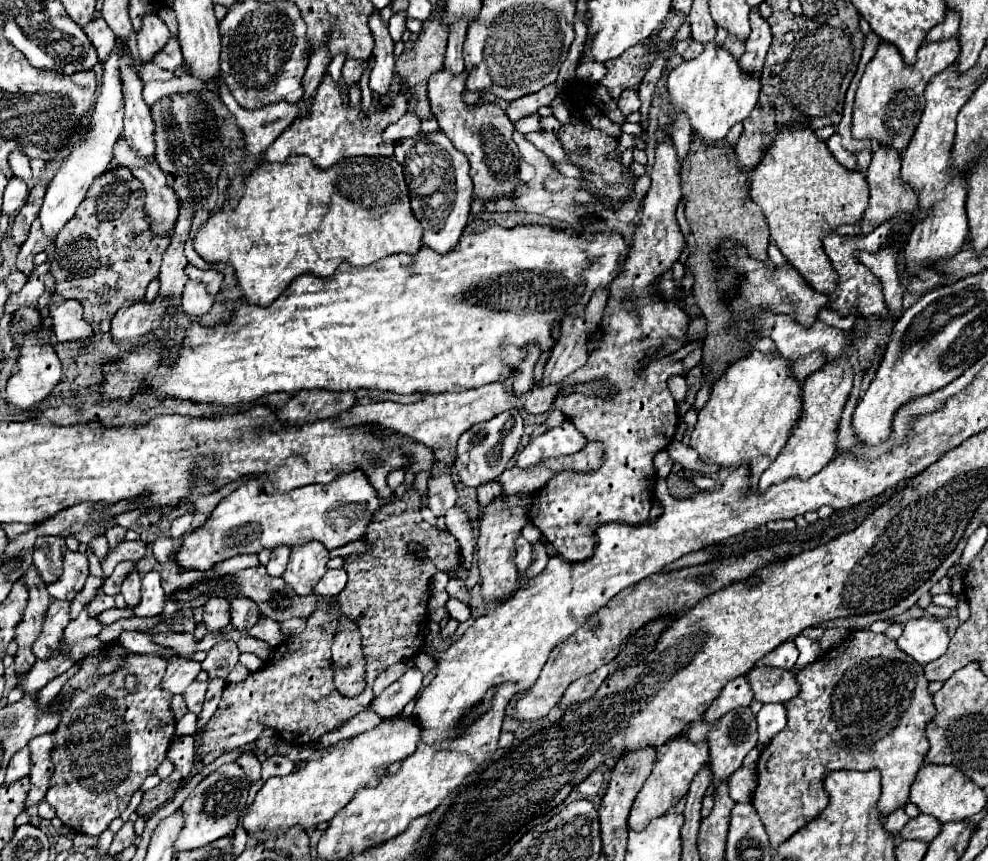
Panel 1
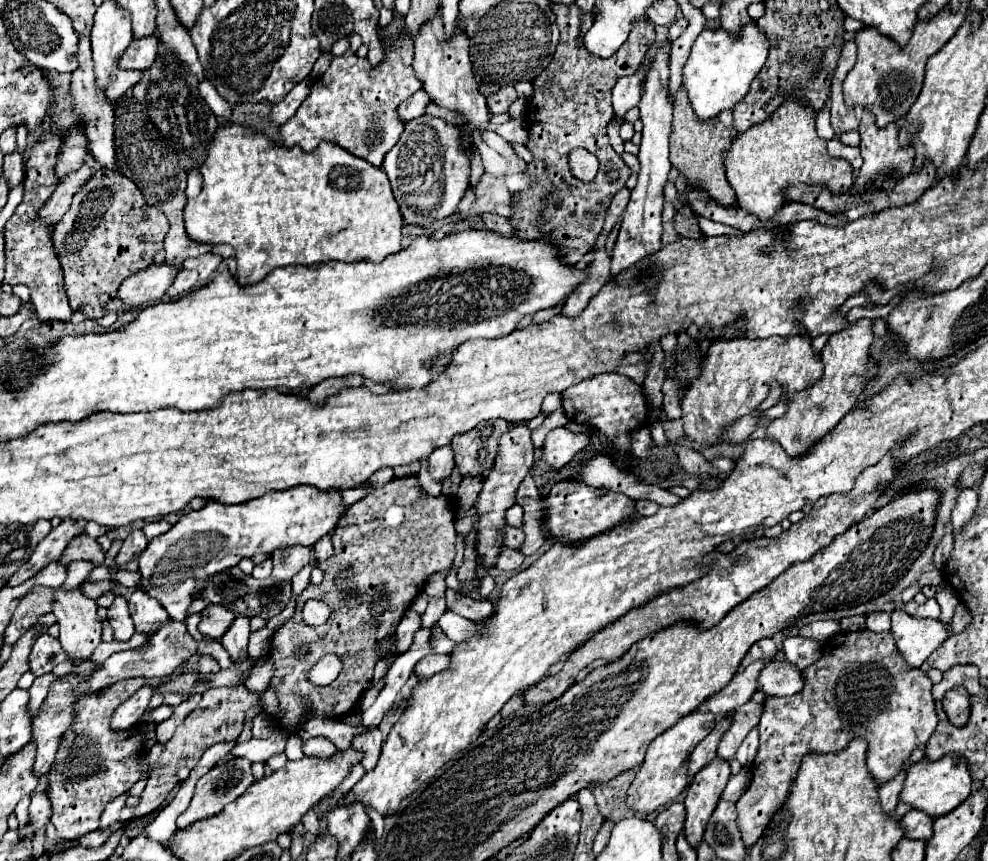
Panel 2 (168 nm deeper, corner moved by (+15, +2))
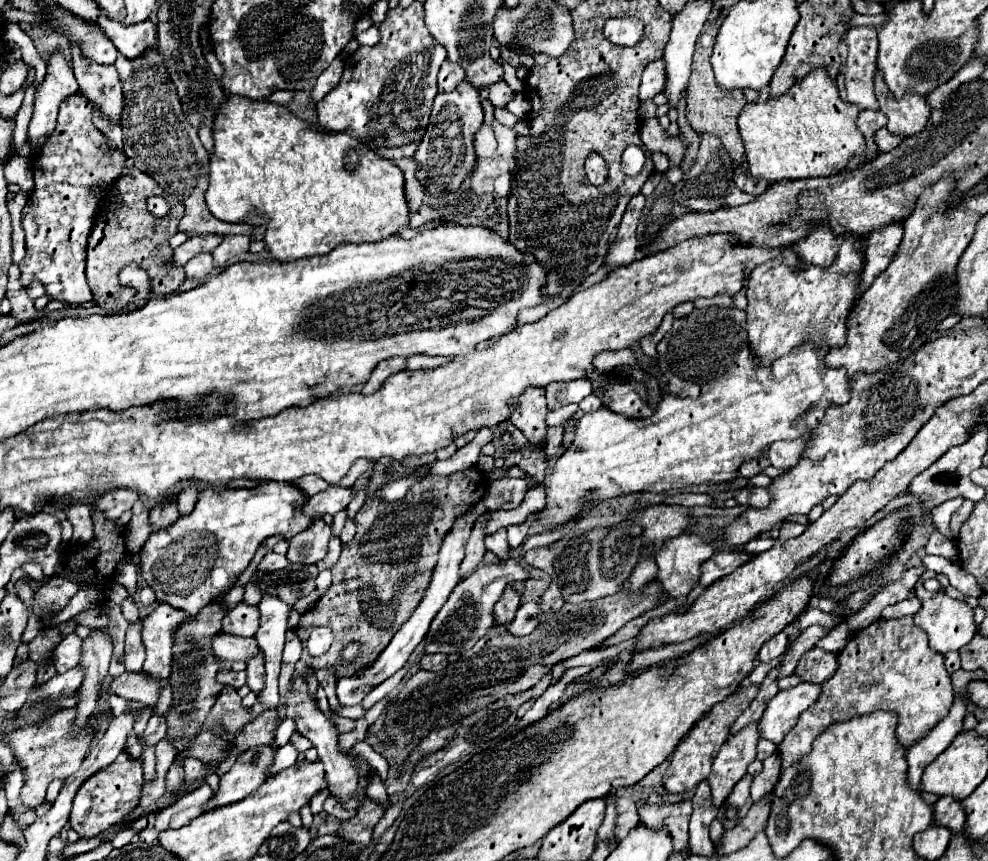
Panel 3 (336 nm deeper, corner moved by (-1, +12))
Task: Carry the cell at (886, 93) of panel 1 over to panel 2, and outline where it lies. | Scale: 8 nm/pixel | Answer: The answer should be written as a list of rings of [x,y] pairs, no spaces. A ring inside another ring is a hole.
[[[946,8],[930,22],[920,22],[920,26],[914,28],[913,35],[904,50],[896,46],[896,42],[890,42],[890,38],[884,38],[884,34],[880,34],[878,30],[862,28],[854,38],[858,44],[856,66],[848,72],[844,80],[846,106],[872,110],[876,116],[878,128],[884,128],[896,122],[898,118],[902,118],[920,94],[920,86],[924,80],[924,66],[928,58],[944,48],[944,44],[956,34],[962,22],[964,22],[964,10],[960,10],[958,14],[952,14]],[[908,76],[910,80],[904,80]]]

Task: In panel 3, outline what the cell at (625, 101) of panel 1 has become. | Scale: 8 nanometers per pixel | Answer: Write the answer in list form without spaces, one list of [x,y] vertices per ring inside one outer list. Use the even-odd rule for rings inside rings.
[[[654,60],[644,68],[642,82],[640,82],[640,100],[652,100],[656,94],[664,92],[666,88],[666,62]]]

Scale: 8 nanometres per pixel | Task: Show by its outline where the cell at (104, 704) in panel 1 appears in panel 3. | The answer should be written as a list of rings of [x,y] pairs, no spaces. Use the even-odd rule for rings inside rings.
[[[122,752],[116,758],[116,762],[110,764],[110,768],[106,768],[104,772],[98,772],[96,776],[92,776],[92,780],[84,782],[84,788],[80,788],[72,806],[70,826],[80,834],[80,838],[98,836],[100,832],[120,822],[128,812],[132,812],[138,806],[142,784],[144,784],[142,762],[132,760],[126,752]]]

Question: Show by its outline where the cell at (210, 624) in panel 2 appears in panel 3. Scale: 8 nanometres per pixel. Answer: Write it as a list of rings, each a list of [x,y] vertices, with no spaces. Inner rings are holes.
[[[246,602],[236,604],[228,616],[222,620],[222,630],[232,636],[244,636],[252,638],[260,626],[260,612],[254,606],[248,606]]]

